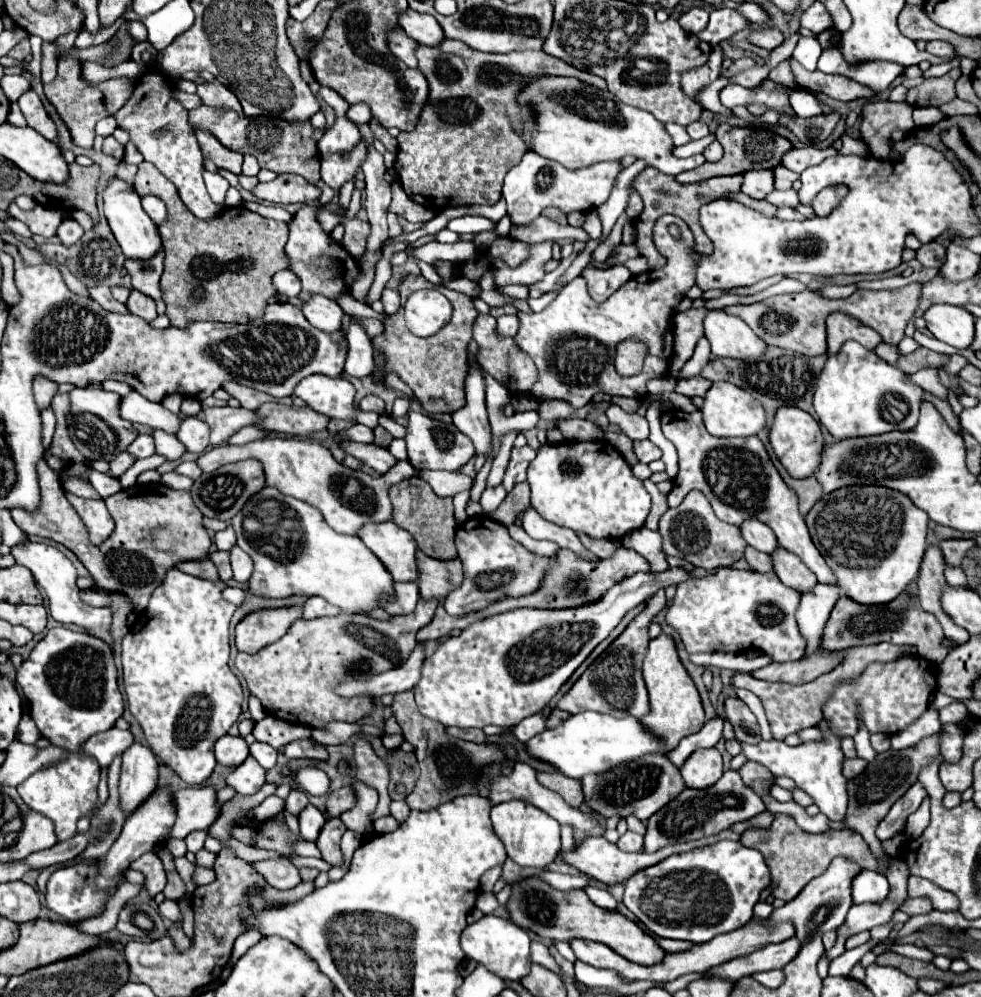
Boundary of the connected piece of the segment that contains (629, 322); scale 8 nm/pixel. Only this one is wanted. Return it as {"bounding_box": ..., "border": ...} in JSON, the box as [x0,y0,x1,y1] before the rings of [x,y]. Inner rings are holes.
{"bounding_box":[514,215,702,409],"border":[[[662,215],[657,220],[653,228],[653,242],[666,257],[666,265],[662,269],[630,277],[604,303],[596,303],[590,297],[586,279],[578,275],[544,311],[518,313],[520,331],[514,341],[534,359],[538,367],[538,383],[530,393],[544,399],[562,399],[578,409],[590,403],[598,391],[606,391],[608,395],[644,399],[648,397],[646,383],[654,377],[668,375],[674,347],[674,311],[686,297],[688,289],[696,285],[696,269],[702,253],[694,249],[696,241],[687,224],[674,215]],[[670,223],[680,227],[682,241],[674,241],[674,237],[670,237]],[[630,337],[644,339],[650,351],[640,375],[620,377],[614,371],[614,345]]]}

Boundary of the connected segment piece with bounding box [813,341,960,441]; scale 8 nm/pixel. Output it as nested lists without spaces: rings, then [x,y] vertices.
[[[846,341],[836,355],[828,357],[828,363],[816,379],[813,407],[816,409],[818,421],[832,433],[836,441],[850,437],[882,435],[896,429],[908,431],[914,429],[918,421],[920,401],[928,399],[944,413],[952,429],[960,433],[958,417],[952,413],[948,401],[936,399],[918,385],[904,383],[904,377],[906,373],[880,359],[874,351],[868,351],[854,341]]]

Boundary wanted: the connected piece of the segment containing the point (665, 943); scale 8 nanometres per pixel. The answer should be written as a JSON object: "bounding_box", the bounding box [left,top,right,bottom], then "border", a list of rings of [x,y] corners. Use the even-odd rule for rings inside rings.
{"bounding_box":[658,939,694,953],"border":[[[658,939],[658,945],[666,951],[666,953],[678,953],[678,951],[688,951],[690,947],[694,947],[694,943],[690,941],[678,939]]]}

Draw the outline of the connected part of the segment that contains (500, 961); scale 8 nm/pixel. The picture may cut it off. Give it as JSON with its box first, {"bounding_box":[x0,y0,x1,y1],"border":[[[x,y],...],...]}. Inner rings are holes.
{"bounding_box":[460,915,530,981],"border":[[[484,915],[480,921],[468,925],[462,931],[460,943],[468,959],[474,959],[502,979],[520,981],[530,971],[530,937],[522,927],[514,925],[512,921],[500,919],[496,915]]]}

